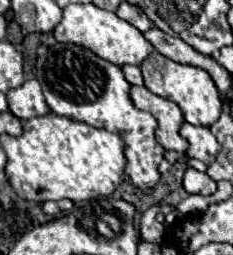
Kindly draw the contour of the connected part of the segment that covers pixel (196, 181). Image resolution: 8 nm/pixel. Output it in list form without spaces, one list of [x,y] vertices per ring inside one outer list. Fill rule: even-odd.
[[[188,168],[186,174],[184,174],[184,190],[188,194],[202,194],[202,196],[210,196],[216,192],[216,182],[204,174],[204,172],[198,172],[194,168]]]

